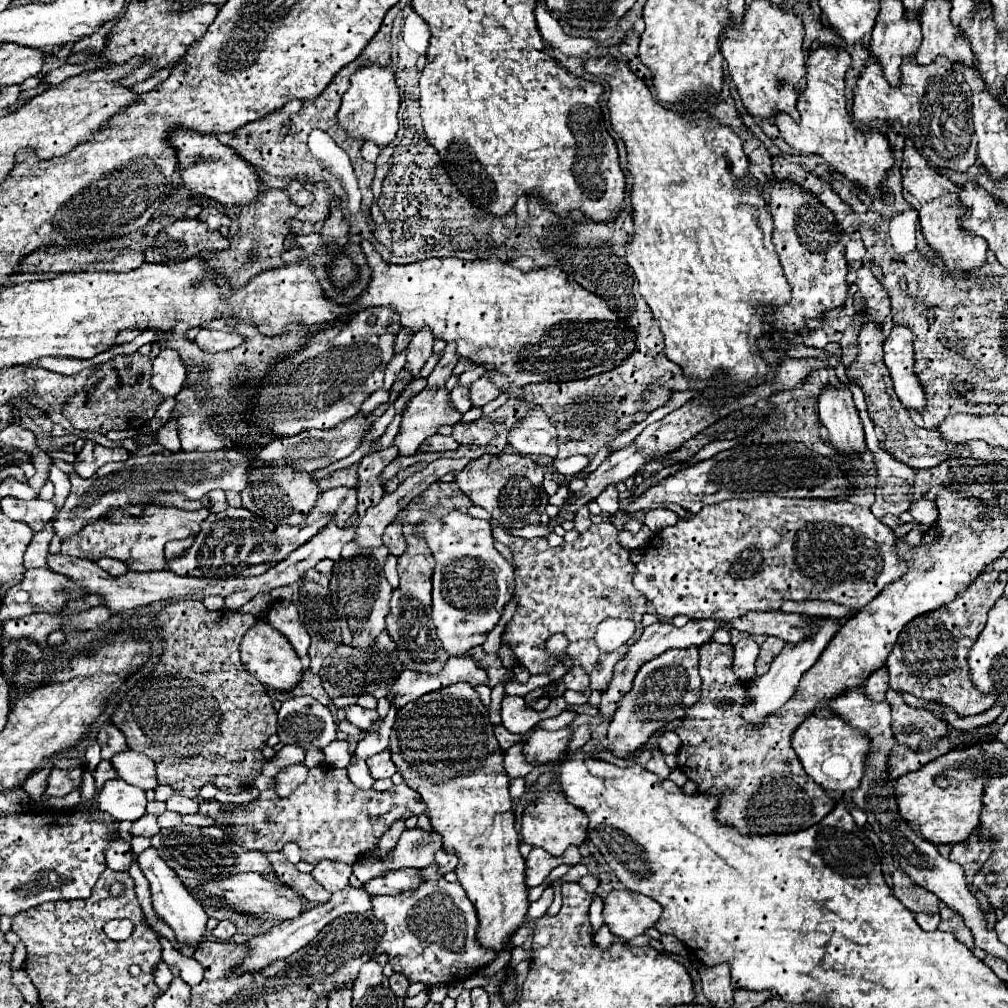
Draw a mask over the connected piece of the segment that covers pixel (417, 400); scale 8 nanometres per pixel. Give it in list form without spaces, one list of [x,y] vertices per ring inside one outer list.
[[[444,386],[424,388],[410,400],[408,410],[402,416],[400,434],[394,438],[394,444],[400,448],[400,456],[412,456],[428,436],[438,432],[440,426],[454,426],[460,420],[462,414],[450,404],[450,396]]]

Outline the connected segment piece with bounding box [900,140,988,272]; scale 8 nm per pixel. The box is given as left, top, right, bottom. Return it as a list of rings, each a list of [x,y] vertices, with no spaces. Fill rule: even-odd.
[[[906,140],[904,156],[902,156],[902,196],[908,204],[912,204],[918,210],[920,216],[920,228],[928,244],[942,256],[944,264],[950,270],[974,270],[986,262],[986,250],[988,244],[980,236],[974,236],[972,232],[966,232],[962,228],[962,216],[966,212],[964,204],[958,198],[958,186],[954,186],[946,176],[934,172],[926,160],[918,154],[912,140]]]

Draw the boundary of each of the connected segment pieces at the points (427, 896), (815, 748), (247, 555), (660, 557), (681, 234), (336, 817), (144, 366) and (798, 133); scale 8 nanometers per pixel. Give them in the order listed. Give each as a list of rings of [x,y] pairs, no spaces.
[[[438,878],[410,892],[376,896],[372,898],[372,914],[384,924],[378,952],[388,956],[394,972],[404,974],[412,982],[422,982],[428,988],[464,980],[496,958],[492,948],[482,948],[476,942],[478,914],[458,882]]]
[[[808,716],[798,730],[792,736],[792,748],[798,752],[798,758],[806,770],[806,774],[810,778],[814,778],[824,790],[828,792],[848,792],[860,786],[860,780],[866,772],[866,760],[868,760],[868,752],[874,752],[870,736],[864,734],[858,728],[852,728],[850,724],[846,724],[842,718],[834,716],[834,718],[818,718],[818,716]]]
[[[334,488],[318,494],[310,516],[298,526],[280,526],[270,520],[258,520],[246,508],[226,508],[224,512],[210,514],[192,544],[192,548],[168,562],[168,570],[180,576],[202,576],[202,578],[222,578],[222,576],[256,576],[260,568],[250,568],[258,564],[278,564],[282,562],[294,548],[302,546],[306,540],[316,536],[330,520],[344,528],[346,520],[354,514],[350,510],[356,508],[356,488]]]
[[[780,496],[726,500],[704,506],[690,520],[678,520],[678,524],[654,534],[636,566],[634,586],[664,618],[686,614],[692,620],[732,620],[750,610],[778,610],[786,600],[830,600],[860,610],[884,586],[906,572],[906,562],[896,556],[894,544],[892,528],[876,520],[870,508],[846,500],[792,500]]]
[[[610,56],[604,58],[590,58],[584,64],[586,72],[592,72],[594,76],[602,78],[608,82],[610,86],[610,98],[606,102],[608,112],[610,112],[610,124],[612,130],[620,134],[620,138],[626,144],[626,152],[628,152],[628,172],[632,174],[632,190],[630,190],[630,204],[632,204],[632,220],[634,220],[634,236],[630,236],[630,240],[626,242],[626,260],[634,270],[634,276],[640,282],[640,294],[644,296],[646,304],[650,306],[654,318],[658,318],[660,322],[660,330],[664,334],[666,340],[666,348],[664,354],[668,360],[676,362],[682,370],[686,378],[698,378],[698,380],[710,380],[718,370],[730,372],[732,380],[740,380],[740,382],[748,382],[754,376],[764,376],[768,372],[768,364],[760,358],[758,352],[758,338],[764,334],[764,326],[770,326],[766,322],[766,316],[770,316],[780,304],[786,304],[790,300],[790,286],[784,278],[778,254],[774,250],[772,244],[772,216],[762,200],[762,196],[750,188],[750,190],[742,190],[740,186],[734,184],[734,180],[740,176],[748,174],[748,158],[742,150],[742,140],[736,136],[736,132],[720,122],[714,122],[708,112],[704,112],[702,108],[678,114],[672,112],[670,108],[660,106],[658,100],[652,98],[652,92],[648,90],[646,82],[640,80],[626,62],[622,60],[614,60]]]
[[[334,766],[312,768],[308,780],[300,784],[290,798],[278,798],[274,790],[266,790],[248,806],[236,806],[234,812],[220,812],[220,806],[220,802],[204,802],[200,804],[200,814],[234,822],[234,826],[222,828],[226,834],[236,836],[228,840],[228,844],[240,844],[260,852],[280,852],[284,844],[294,842],[304,854],[302,860],[314,866],[322,860],[354,864],[360,856],[370,854],[378,846],[380,836],[396,820],[420,816],[426,810],[418,792],[406,784],[392,788],[392,792],[362,790],[350,782],[346,770]]]
[[[136,350],[134,354],[112,356],[106,364],[94,370],[86,386],[78,390],[62,406],[62,414],[70,420],[70,424],[76,430],[88,430],[96,434],[106,434],[110,430],[140,428],[144,422],[154,418],[160,402],[164,400],[152,390],[150,378],[152,378],[150,354],[140,354]]]
[[[818,46],[816,50],[810,50],[806,58],[808,84],[796,102],[800,120],[794,122],[790,114],[778,112],[776,126],[792,148],[822,156],[848,180],[862,186],[868,194],[880,196],[880,184],[886,178],[888,170],[892,168],[894,156],[890,142],[886,140],[884,134],[880,134],[878,130],[860,130],[852,124],[844,96],[844,76],[850,62],[852,62],[850,54],[838,46]]]

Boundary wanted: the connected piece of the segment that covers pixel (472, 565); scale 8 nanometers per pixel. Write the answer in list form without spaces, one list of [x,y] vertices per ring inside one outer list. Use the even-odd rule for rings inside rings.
[[[458,510],[446,514],[444,518],[428,516],[422,524],[418,524],[418,534],[428,542],[434,558],[436,568],[432,576],[432,622],[436,626],[436,634],[442,642],[442,648],[450,656],[460,656],[468,652],[470,648],[482,646],[486,634],[498,624],[504,606],[514,596],[514,570],[512,566],[500,556],[500,552],[494,548],[492,528],[490,522],[470,518],[468,514],[462,514]]]

